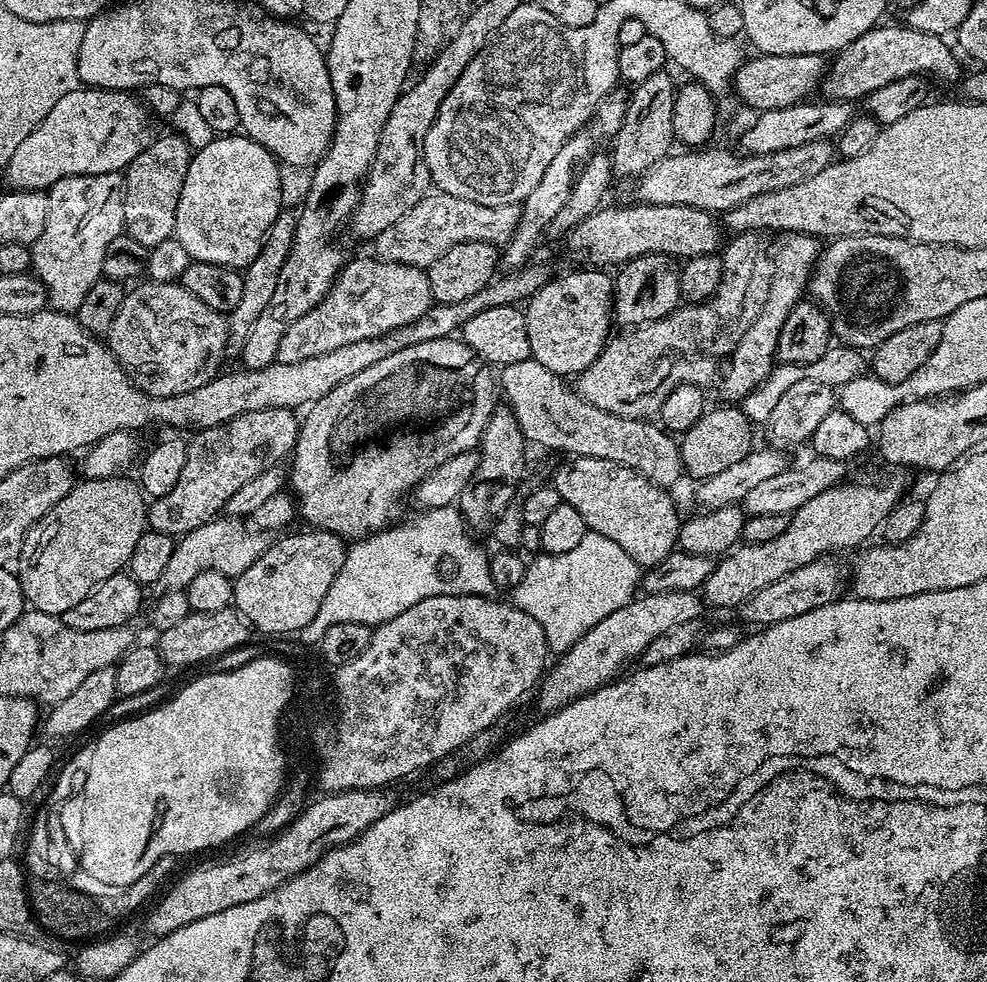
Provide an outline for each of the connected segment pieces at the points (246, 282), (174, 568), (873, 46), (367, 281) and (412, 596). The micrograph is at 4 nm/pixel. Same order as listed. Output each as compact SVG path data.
M282 212L268 231L267 238L264 240L258 256L243 271L242 300L238 302L238 305L226 318L228 322L228 338L225 355L229 359L234 357L237 359L243 355L246 339L250 335L250 331L254 328L255 322L258 322L258 318L262 316L262 311L266 310L266 306L270 304L270 299L273 298L274 291L277 290L280 281L282 266L289 256L289 250L292 249L295 234L295 215Z
M243 519L211 520L198 526L198 530L190 530L176 540L176 549L174 554L170 554L170 563L166 565L163 583L169 589L184 590L187 589L188 583L208 568L217 568L222 574L235 578L242 575L267 550L269 543L269 537L265 533L249 526Z
M900 24L871 28L862 38L854 38L850 46L841 48L831 57L830 67L824 73L822 92L833 101L863 101L879 87L887 86L900 78L911 76L931 77L933 80L956 80L962 76L957 53L948 49L948 40L942 36L926 34Z
M349 259L340 269L336 281L332 284L324 301L318 306L314 306L314 310L310 310L310 314L302 314L302 318L298 318L298 322L294 322L286 329L276 355L279 363L297 364L308 358L338 350L340 346L350 346L352 342L377 340L379 336L387 336L389 332L405 328L406 325L412 324L426 314L426 310L434 303L427 271L405 264L395 264L389 260L371 259Z
M459 507L429 508L421 511L413 520L407 518L355 541L346 554L346 562L342 562L342 570L338 570L338 578L326 590L326 598L322 598L322 606L318 606L318 614L310 618L310 622L298 633L298 640L304 644L319 645L322 634L330 630L330 626L338 626L338 622L362 622L375 626L390 618L398 618L402 610L410 610L422 598L435 596L486 596L491 597L494 585L488 565L490 556L483 552L472 541L473 533L464 522Z

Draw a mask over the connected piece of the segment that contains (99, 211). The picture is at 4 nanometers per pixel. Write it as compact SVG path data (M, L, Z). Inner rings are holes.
M118 172L71 176L54 182L47 189L50 211L46 217L46 230L32 243L31 271L48 291L48 304L57 312L75 314L82 306L82 298L90 286L103 277L102 262L106 258L106 246L124 232L124 176Z

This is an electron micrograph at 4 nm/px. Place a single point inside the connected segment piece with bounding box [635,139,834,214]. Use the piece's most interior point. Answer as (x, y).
(712, 179)

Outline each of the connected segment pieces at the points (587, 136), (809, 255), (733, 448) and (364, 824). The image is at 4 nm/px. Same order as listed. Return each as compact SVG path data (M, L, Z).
M613 90L608 96L602 98L594 114L586 122L584 128L580 128L573 134L572 139L558 153L550 163L546 174L543 174L541 182L531 191L530 195L523 200L520 211L520 221L514 230L514 234L502 248L502 264L505 269L519 270L533 259L536 247L540 239L545 239L550 218L566 206L566 198L570 198L570 190L574 182L579 178L581 170L590 162L595 152L601 151L611 141L612 137L618 134L618 126L622 126L622 118L626 114L628 96L620 93L620 90Z
M788 234L783 239L780 249L776 252L776 273L772 276L772 289L769 290L760 313L753 318L752 325L741 336L739 333L730 353L732 369L724 380L724 396L728 399L725 401L743 401L747 392L758 387L772 372L777 363L776 347L778 334L782 330L782 322L786 322L786 314L790 314L790 310L794 310L794 306L805 295L812 278L812 270L820 257L822 244L815 236Z
M724 406L705 411L696 421L688 427L687 432L679 437L680 466L685 473L693 476L693 481L709 480L714 474L722 474L734 462L742 462L748 452L753 451L752 428L753 421L740 406Z
M379 788L320 794L313 804L312 801L305 803L300 813L275 836L265 840L256 838L253 844L242 845L229 860L216 860L213 864L200 864L197 868L190 869L172 889L169 887L151 905L150 911L156 916L156 938L169 936L174 930L178 930L190 922L198 922L210 914L222 914L222 910L230 910L230 906L242 906L242 902L254 902L277 888L279 884L285 884L290 878L302 874L307 868L317 864L325 852L343 845L353 836L359 836L374 822L378 822L378 818L382 818L387 812L392 811L394 800L391 800L387 796L388 794L387 791Z

